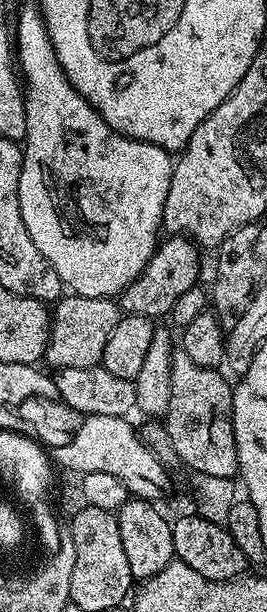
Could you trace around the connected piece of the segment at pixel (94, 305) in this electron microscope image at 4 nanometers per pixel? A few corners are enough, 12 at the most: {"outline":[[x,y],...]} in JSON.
{"outline":[[61,295],[44,360],[95,368],[118,326],[115,299]]}

